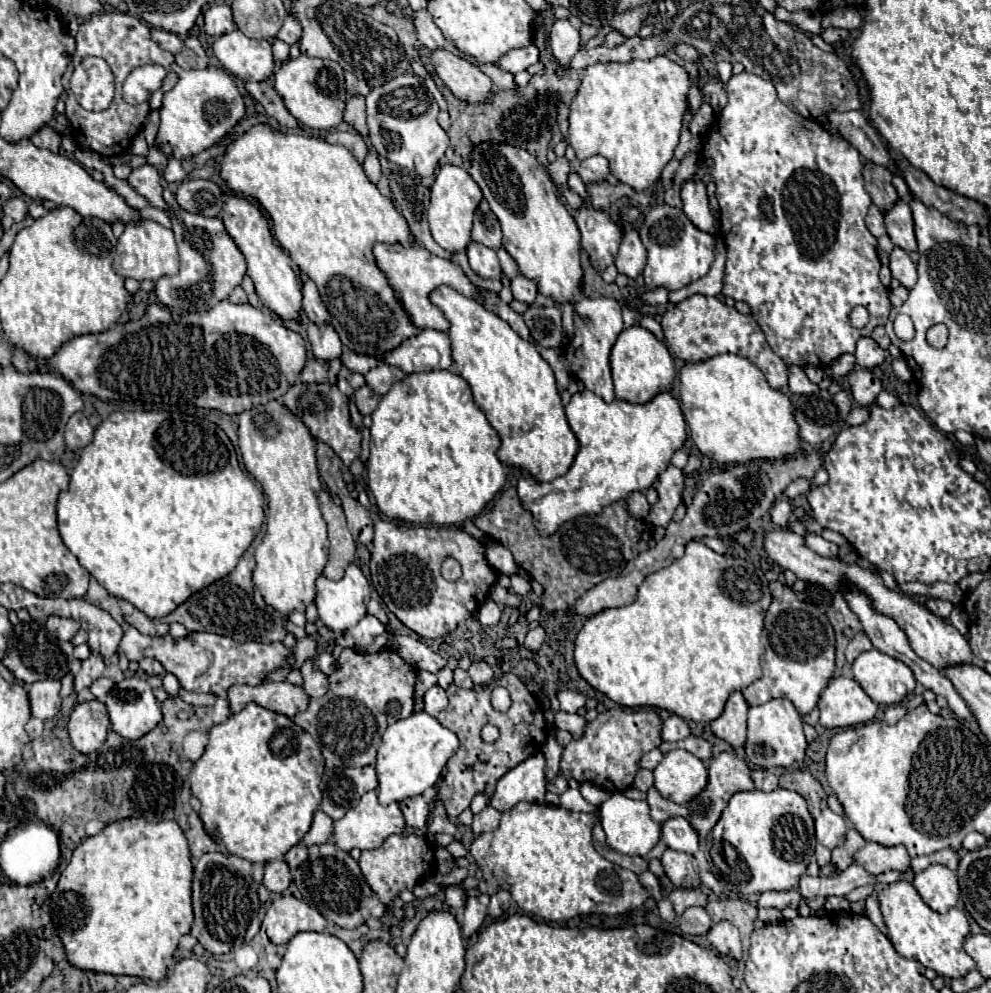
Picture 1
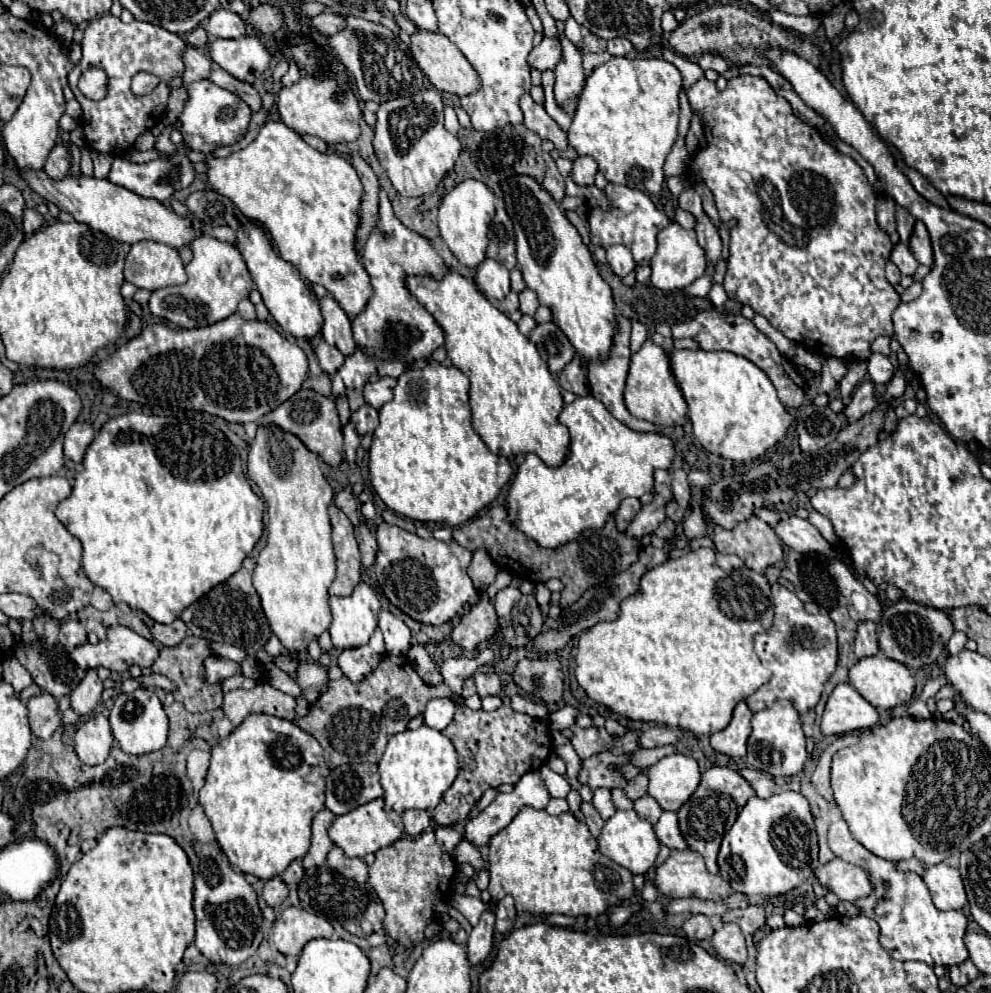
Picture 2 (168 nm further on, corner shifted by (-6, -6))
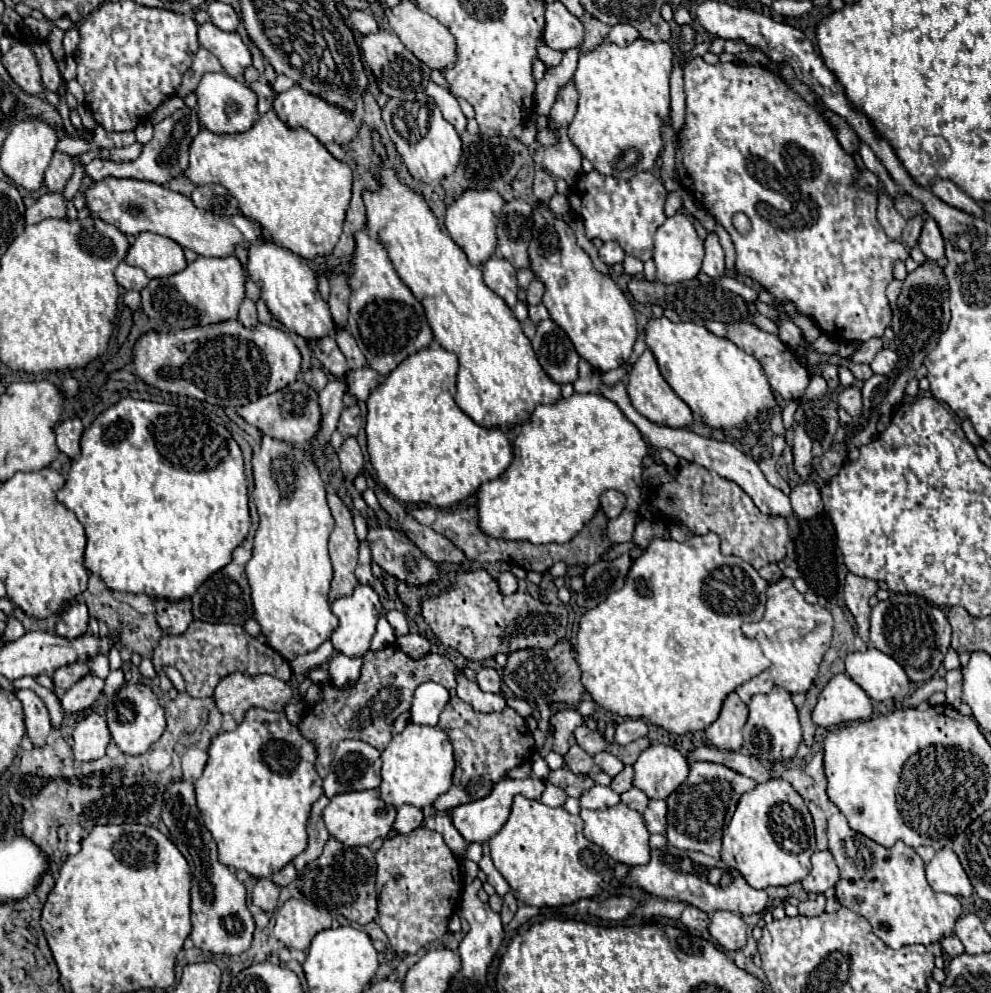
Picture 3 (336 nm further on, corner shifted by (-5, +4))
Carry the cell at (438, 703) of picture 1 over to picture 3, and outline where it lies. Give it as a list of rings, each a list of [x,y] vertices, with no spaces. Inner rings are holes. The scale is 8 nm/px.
[[[427,681],[415,689],[413,705],[411,705],[411,723],[431,725],[435,727],[439,721],[439,713],[449,701],[449,691],[433,681]]]

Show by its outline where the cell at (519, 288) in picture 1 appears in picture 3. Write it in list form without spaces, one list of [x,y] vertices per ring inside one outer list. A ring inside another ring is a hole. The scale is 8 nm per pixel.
[[[535,279],[535,281],[529,285],[529,289],[527,289],[527,303],[529,303],[529,305],[539,305],[543,293],[545,293],[543,283],[541,283],[539,279]]]

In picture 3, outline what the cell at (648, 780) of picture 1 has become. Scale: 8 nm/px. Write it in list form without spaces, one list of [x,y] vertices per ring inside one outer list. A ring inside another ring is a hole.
[[[627,765],[619,775],[615,775],[613,777],[613,781],[611,781],[611,789],[615,791],[615,793],[623,793],[623,791],[627,791],[627,789],[631,789],[633,787],[633,783],[631,783],[631,779],[633,779],[633,767],[631,765]]]

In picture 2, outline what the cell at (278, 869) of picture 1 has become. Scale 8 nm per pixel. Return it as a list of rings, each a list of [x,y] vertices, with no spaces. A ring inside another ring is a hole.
[[[276,875],[276,877],[272,877],[272,879],[266,881],[262,897],[266,899],[266,903],[270,907],[278,907],[288,897],[288,885],[282,881],[282,877]]]

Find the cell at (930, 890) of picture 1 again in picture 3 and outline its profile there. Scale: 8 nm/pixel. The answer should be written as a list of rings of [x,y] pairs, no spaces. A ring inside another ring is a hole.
[[[951,847],[939,849],[935,857],[927,863],[927,881],[931,889],[939,893],[961,897],[969,897],[973,893],[973,885]]]

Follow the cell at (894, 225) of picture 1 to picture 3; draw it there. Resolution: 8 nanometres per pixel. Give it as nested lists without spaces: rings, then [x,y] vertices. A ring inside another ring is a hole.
[[[927,219],[923,225],[923,233],[919,237],[919,247],[929,259],[941,259],[945,257],[945,245],[941,231],[933,219]]]

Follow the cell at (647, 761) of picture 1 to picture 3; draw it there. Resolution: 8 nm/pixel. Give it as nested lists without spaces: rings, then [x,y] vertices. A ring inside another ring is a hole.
[[[601,751],[601,753],[593,755],[593,761],[595,761],[607,775],[611,775],[611,777],[615,777],[617,773],[623,771],[623,763],[621,763],[615,755],[611,755],[611,753],[607,753],[607,751]]]

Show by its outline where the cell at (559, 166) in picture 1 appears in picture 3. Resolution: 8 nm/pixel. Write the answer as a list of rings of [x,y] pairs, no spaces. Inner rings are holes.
[[[537,169],[537,171],[535,171],[533,195],[535,195],[541,203],[547,203],[547,201],[555,195],[555,183],[553,183],[553,177],[551,177],[547,171],[543,171],[543,169]]]

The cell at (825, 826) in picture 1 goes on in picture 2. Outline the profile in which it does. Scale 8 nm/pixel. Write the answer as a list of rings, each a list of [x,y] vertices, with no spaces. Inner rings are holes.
[[[840,819],[830,825],[828,845],[832,853],[848,863],[864,867],[874,883],[872,895],[856,901],[862,909],[862,915],[868,915],[880,925],[880,943],[882,947],[900,961],[924,961],[930,967],[954,967],[964,963],[970,955],[964,945],[966,917],[962,911],[938,911],[930,899],[928,887],[920,875],[912,871],[898,871],[892,861],[880,859],[870,853],[862,843],[858,843],[846,821]]]

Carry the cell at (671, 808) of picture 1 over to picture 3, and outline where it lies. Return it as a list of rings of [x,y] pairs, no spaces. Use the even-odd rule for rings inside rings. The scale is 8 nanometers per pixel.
[[[631,787],[629,791],[621,793],[621,801],[623,801],[629,809],[635,809],[635,811],[639,811],[639,813],[643,813],[643,811],[647,809],[647,803],[649,803],[647,795],[645,795],[641,789],[637,789],[637,787]]]

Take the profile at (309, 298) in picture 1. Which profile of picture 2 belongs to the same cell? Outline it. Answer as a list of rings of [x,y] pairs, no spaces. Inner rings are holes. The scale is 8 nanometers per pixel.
[[[330,295],[320,299],[320,311],[324,317],[322,337],[326,339],[326,343],[334,345],[344,355],[350,355],[356,349],[356,343],[354,343],[352,325],[346,313],[340,309],[340,305]]]

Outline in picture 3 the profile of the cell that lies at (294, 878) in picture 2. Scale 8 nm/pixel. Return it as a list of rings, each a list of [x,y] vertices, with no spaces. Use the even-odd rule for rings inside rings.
[[[289,863],[289,865],[285,865],[281,871],[277,871],[273,877],[273,883],[277,885],[277,887],[285,887],[285,885],[289,885],[293,879],[295,879],[295,867],[293,867],[293,863]]]

